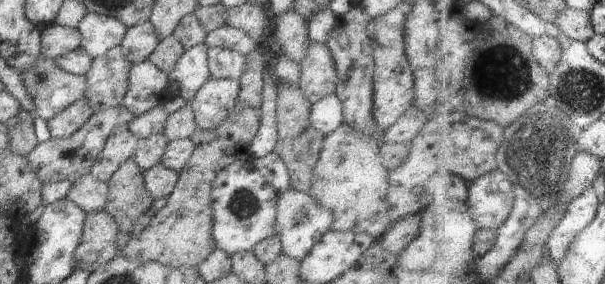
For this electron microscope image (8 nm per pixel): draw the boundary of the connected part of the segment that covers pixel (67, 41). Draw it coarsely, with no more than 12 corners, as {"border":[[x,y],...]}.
{"border":[[76,29],[41,30],[41,54],[54,60],[81,46]]}

